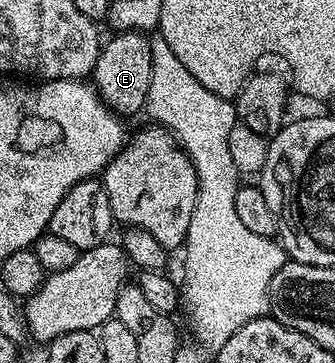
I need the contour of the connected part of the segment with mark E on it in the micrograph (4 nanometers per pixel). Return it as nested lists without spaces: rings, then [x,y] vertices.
[[[116,32],[103,41],[96,65],[92,67],[91,83],[100,94],[100,99],[121,117],[129,118],[147,105],[150,86],[150,38],[143,32]]]

